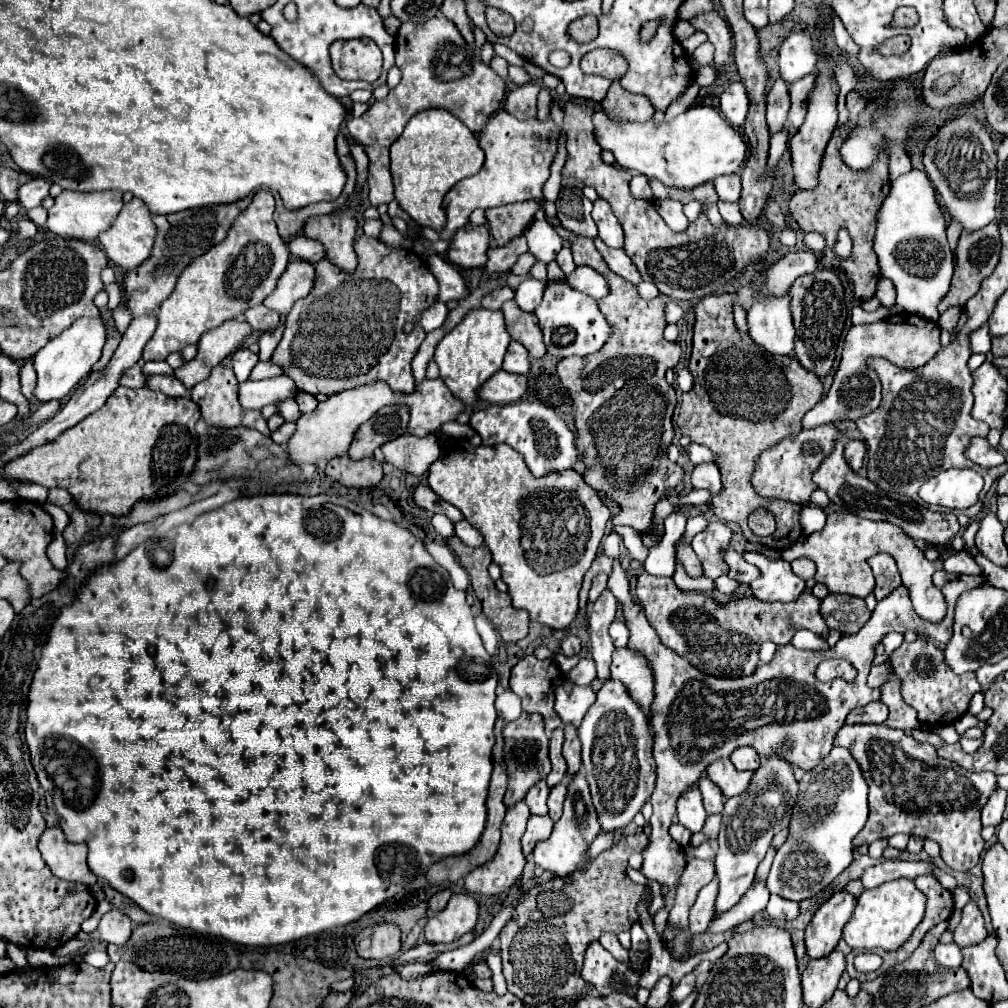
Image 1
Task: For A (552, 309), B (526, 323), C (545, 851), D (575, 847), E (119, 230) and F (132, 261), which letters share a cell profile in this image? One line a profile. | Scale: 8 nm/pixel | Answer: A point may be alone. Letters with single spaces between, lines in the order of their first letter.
A
B
C D
E F

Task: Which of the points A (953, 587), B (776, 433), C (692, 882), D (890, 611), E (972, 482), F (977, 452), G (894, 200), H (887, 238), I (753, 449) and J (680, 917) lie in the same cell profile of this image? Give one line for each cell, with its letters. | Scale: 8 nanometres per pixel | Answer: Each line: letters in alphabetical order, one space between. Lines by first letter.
A D
B I
C J
E
F
G H

